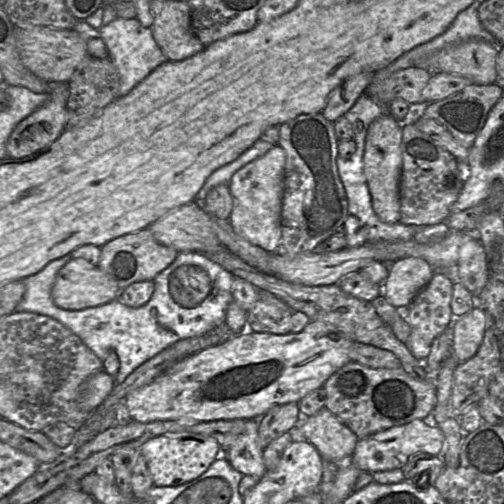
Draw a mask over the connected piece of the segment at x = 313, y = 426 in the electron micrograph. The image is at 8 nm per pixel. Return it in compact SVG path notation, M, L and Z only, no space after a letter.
M326 408L314 416L302 417L298 425L289 432L292 434L293 440L296 437L303 437L316 447L324 460L336 464L349 463L359 440L355 433Z

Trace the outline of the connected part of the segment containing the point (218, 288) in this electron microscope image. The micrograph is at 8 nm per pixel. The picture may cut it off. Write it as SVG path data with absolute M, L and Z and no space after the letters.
M186 251L186 252L178 252L176 259L174 262L168 266L166 269L161 271L159 274L156 275L154 278L154 292L150 298L150 300L143 306L141 307L130 307L126 304L124 304L120 299L113 300L109 303L100 305L100 306L95 306L92 308L86 308L83 310L67 310L60 308L54 303L53 297L52 297L52 289L53 285L56 279L56 276L60 269L71 260L71 254L67 254L59 259L53 260L50 263L48 263L42 270L37 272L36 274L33 274L32 276L29 276L25 278L23 281L26 286L26 292L25 295L22 299L22 301L18 304L16 307L16 311L19 312L34 312L42 315L47 315L50 316L59 322L61 322L64 326L66 326L68 329L70 329L72 332L74 332L82 341L83 343L101 360L103 361L109 354L110 351L115 351L118 359L119 359L119 369L117 374L114 377L114 382L115 384L121 384L135 369L137 369L140 365L142 365L144 362L147 360L151 359L154 357L156 354L170 346L171 344L185 338L190 338L190 337L197 337L203 334L206 334L210 331L213 331L225 324L225 319L226 319L226 313L227 313L227 308L229 304L233 301L232 298L232 285L235 276L224 269L222 266L219 264L213 262L209 258L207 258L204 254L199 253L199 252L194 252L194 251Z

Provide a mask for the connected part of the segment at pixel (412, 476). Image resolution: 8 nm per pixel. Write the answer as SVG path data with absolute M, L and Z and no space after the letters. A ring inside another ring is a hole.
M420 453L412 456L401 470L406 481L410 481L418 488L426 488L430 485L434 486L445 467L440 456Z

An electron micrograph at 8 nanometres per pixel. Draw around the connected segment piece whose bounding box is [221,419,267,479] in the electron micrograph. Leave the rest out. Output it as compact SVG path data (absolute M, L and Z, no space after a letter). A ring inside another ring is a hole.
M249 419L234 442L226 449L222 449L221 456L243 475L260 479L267 472L263 450L258 442L258 419Z

